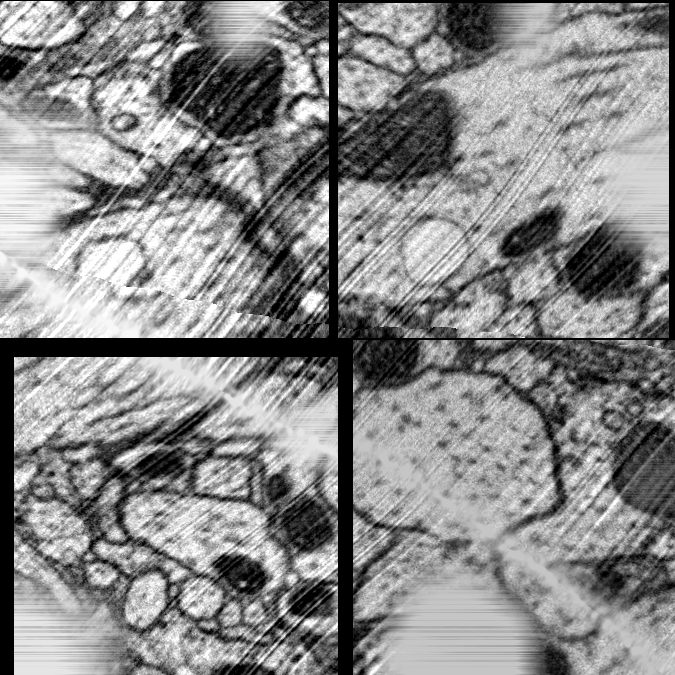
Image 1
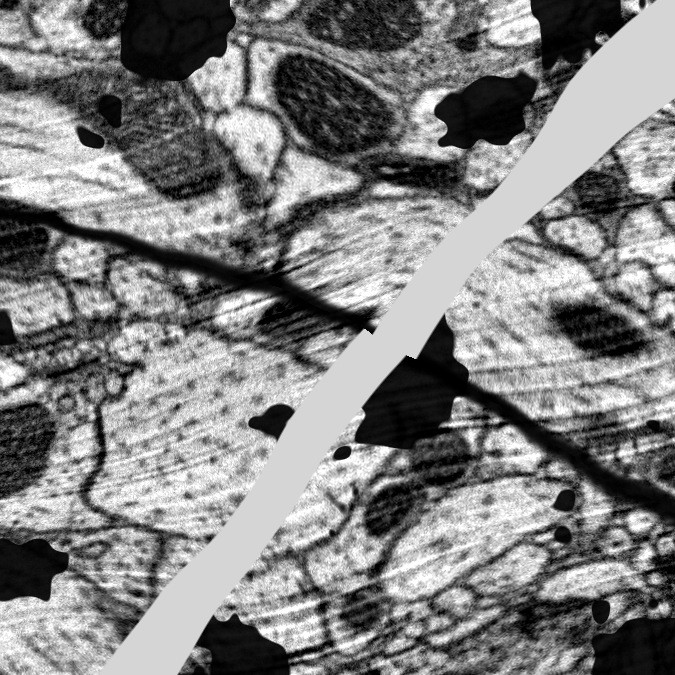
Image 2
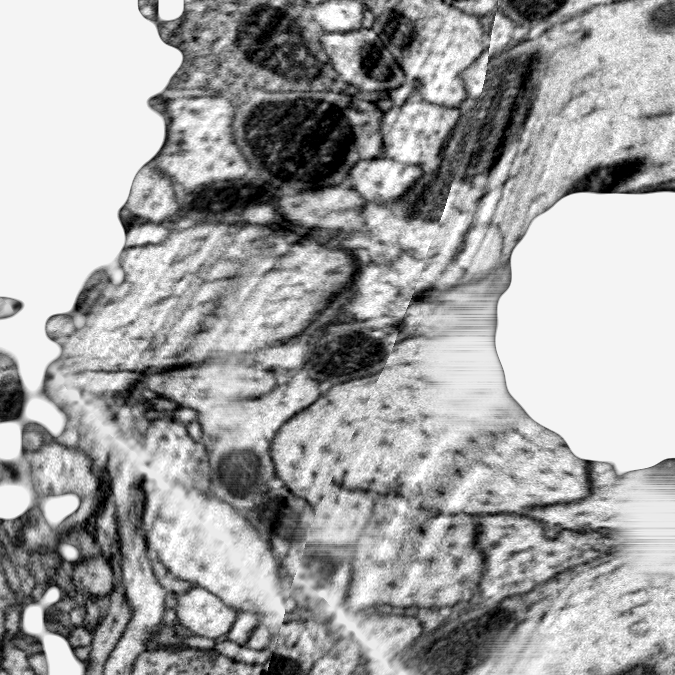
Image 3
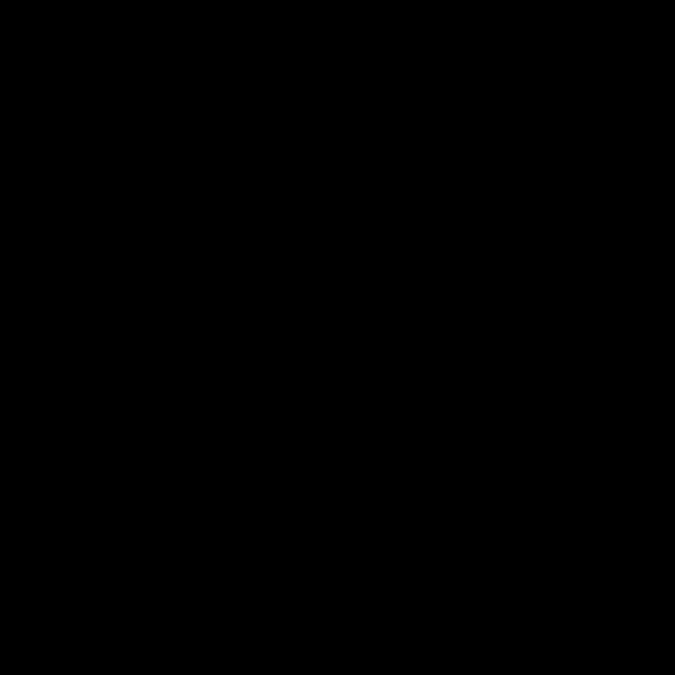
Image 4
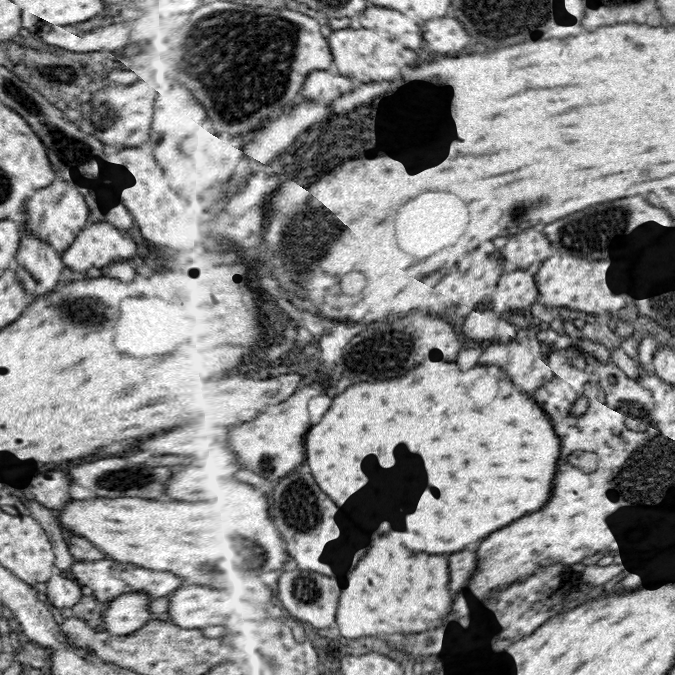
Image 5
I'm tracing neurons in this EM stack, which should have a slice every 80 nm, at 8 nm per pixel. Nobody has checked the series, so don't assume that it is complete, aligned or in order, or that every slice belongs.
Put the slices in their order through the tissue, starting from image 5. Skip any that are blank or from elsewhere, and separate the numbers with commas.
5, 1, 3, 2

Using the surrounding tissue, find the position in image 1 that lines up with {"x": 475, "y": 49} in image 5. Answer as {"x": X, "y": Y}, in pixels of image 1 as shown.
{"x": 454, "y": 67}

